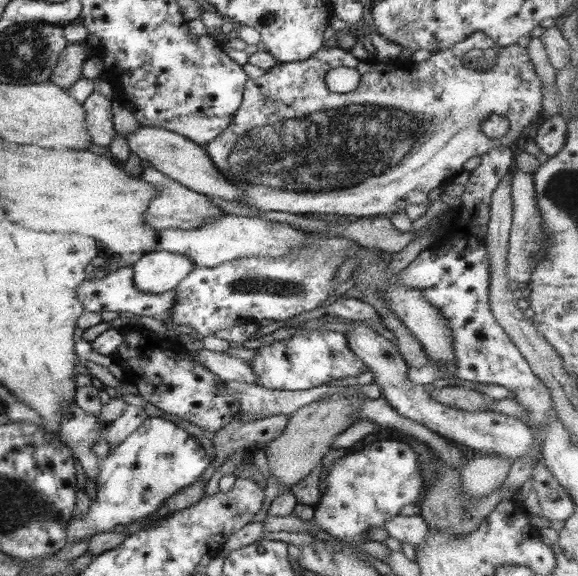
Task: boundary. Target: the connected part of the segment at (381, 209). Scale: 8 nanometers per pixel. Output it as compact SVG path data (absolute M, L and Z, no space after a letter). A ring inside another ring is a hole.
M474 32L466 38L452 44L450 48L432 52L431 56L422 62L402 61L396 59L392 62L380 62L375 58L373 60L362 61L340 47L322 47L318 52L314 53L312 58L302 60L300 62L277 62L272 68L269 68L266 73L256 79L248 79L245 82L244 96L242 104L232 117L232 122L222 134L204 145L205 151L212 160L214 166L232 180L232 184L238 184L242 188L241 200L238 204L250 206L254 210L266 212L266 210L274 210L274 212L293 212L294 214L304 215L305 213L313 212L318 214L339 214L342 217L355 219L359 217L378 217L391 216L394 213L404 213L406 205L419 204L423 202L433 201L428 198L430 190L442 188L445 183L460 172L462 172L463 164L470 160L472 156L480 155L490 151L490 149L499 146L511 146L520 136L523 128L533 123L534 118L541 114L542 111L542 80L536 74L534 63L532 63L527 48L520 45L498 46L490 36ZM498 47L498 58L496 64L486 70L474 70L466 68L463 64L463 56L466 52L474 50L474 48L482 49L488 52L491 48ZM346 67L355 68L360 72L360 86L352 92L339 95L337 92L332 92L325 82L326 73L333 68ZM490 115L500 115L508 120L510 129L501 138L488 138L482 132L482 121L488 119Z

